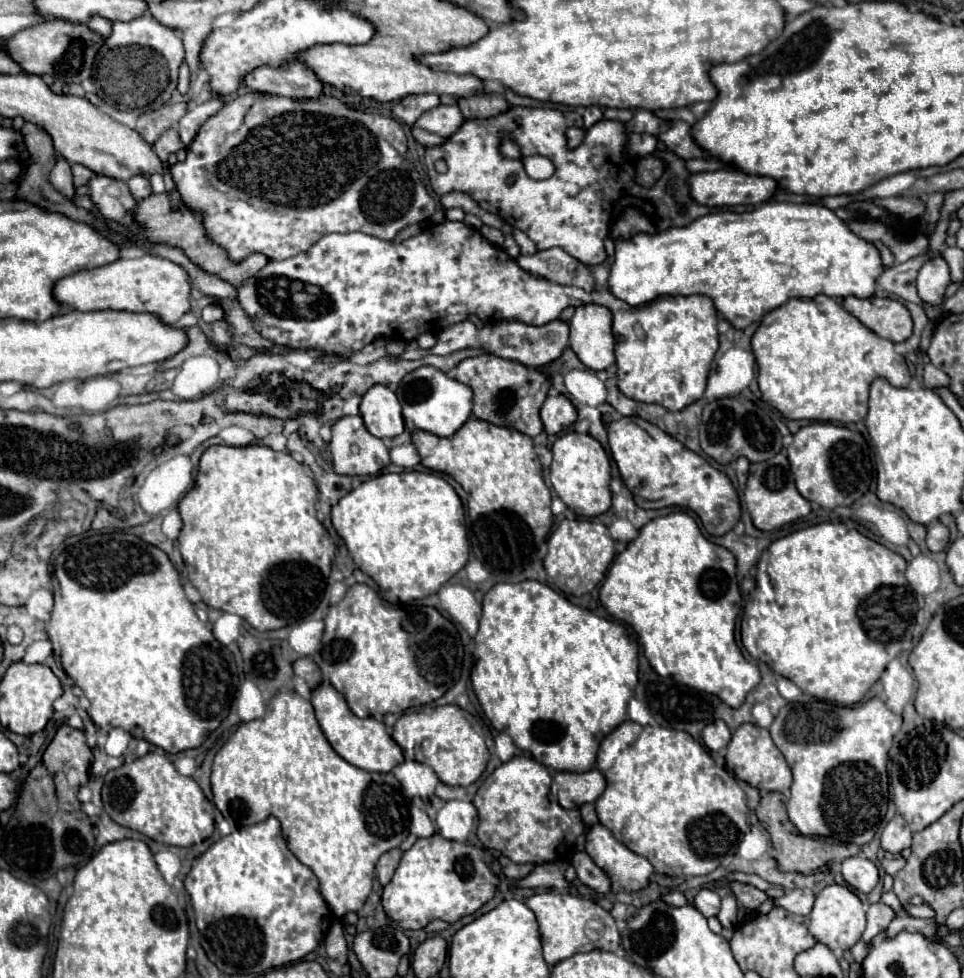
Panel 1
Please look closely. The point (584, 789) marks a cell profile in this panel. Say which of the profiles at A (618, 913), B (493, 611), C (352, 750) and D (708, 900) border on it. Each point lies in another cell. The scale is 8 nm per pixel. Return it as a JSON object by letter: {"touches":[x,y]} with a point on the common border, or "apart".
{"A":"apart","B":{"touches":[573,772]},"C":"apart","D":"apart"}

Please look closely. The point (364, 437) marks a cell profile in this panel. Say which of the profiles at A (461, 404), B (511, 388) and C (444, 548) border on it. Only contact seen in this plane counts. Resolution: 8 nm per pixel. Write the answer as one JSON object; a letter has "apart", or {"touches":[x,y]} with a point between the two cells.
{"A":"apart","B":"apart","C":{"touches":[372,475]}}

